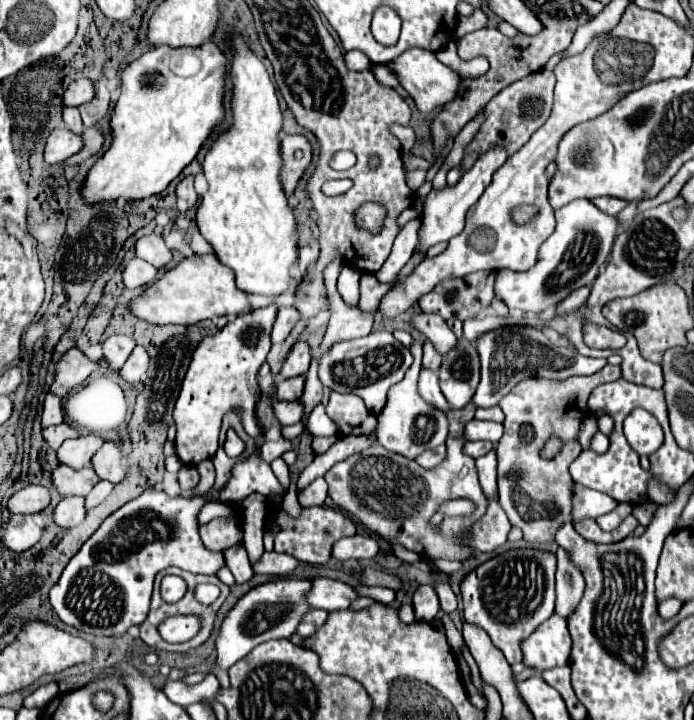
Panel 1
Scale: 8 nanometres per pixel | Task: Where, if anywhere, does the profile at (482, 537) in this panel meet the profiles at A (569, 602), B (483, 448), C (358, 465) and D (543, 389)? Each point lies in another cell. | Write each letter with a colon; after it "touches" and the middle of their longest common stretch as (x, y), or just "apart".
A: apart
B: apart
C: touches (482, 515)
D: touches (504, 511)

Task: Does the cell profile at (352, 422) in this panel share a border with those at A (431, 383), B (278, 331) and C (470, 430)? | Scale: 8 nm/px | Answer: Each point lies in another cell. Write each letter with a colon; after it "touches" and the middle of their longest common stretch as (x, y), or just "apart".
A: apart
B: apart
C: apart

